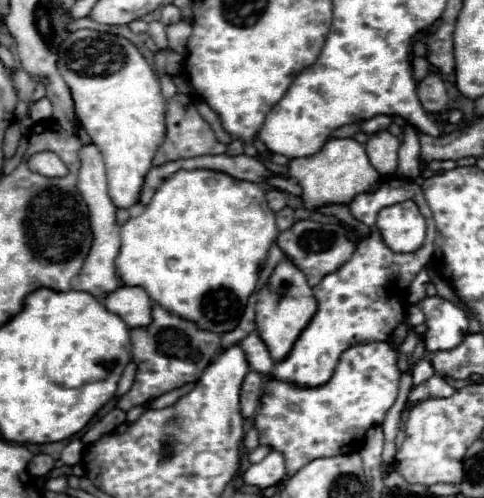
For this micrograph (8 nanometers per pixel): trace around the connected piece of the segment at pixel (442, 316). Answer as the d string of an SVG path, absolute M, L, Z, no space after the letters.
M428 296L420 302L420 306L426 314L428 336L424 344L428 352L456 348L468 334L466 312L456 304L452 304L450 300Z

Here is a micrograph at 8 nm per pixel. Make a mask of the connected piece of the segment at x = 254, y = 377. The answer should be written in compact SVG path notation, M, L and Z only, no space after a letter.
M250 370L244 378L242 392L240 392L240 406L242 406L244 418L250 418L256 414L256 408L260 404L260 396L262 396L262 374Z

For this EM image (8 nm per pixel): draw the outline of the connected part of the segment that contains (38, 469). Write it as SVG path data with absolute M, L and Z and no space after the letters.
M36 454L30 462L28 462L28 472L32 476L44 476L54 468L54 458L48 454Z

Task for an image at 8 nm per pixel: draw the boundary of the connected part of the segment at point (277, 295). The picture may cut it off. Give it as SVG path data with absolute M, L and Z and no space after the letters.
M282 260L274 268L266 286L258 292L258 302L256 302L256 330L260 332L260 338L264 340L264 344L268 344L268 350L272 352L272 358L276 362L288 356L288 352L292 350L292 344L296 342L300 332L306 328L314 312L316 312L316 300L314 300L312 288L306 282L306 276L294 264L288 264L288 260Z

